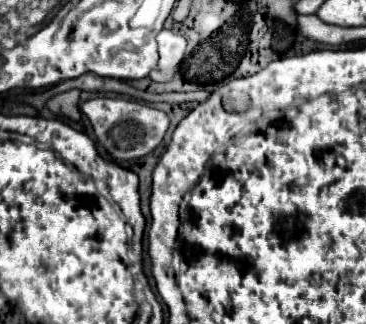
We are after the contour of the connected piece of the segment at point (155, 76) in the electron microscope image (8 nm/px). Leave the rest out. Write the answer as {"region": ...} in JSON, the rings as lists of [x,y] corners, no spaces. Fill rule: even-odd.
{"region":[[[161,30],[157,34],[157,44],[159,44],[159,62],[157,62],[157,68],[149,74],[149,78],[153,82],[169,82],[181,60],[185,58],[185,46],[187,46],[187,40],[171,30]]]}

